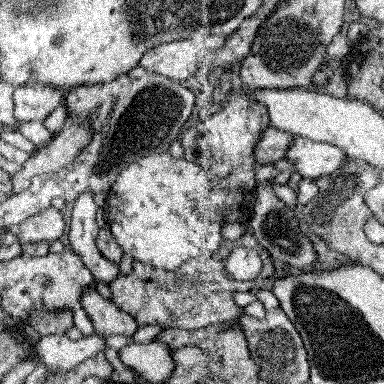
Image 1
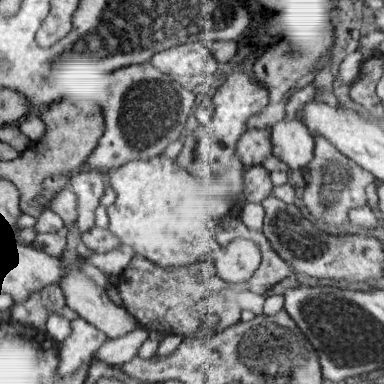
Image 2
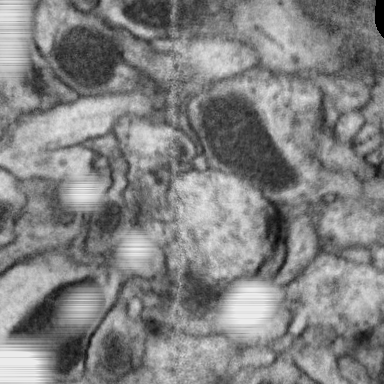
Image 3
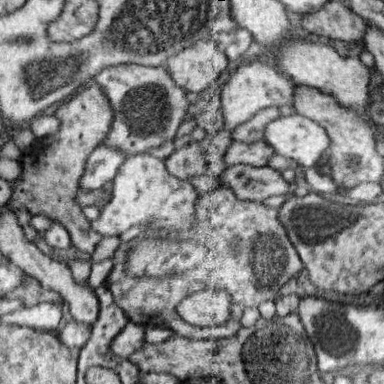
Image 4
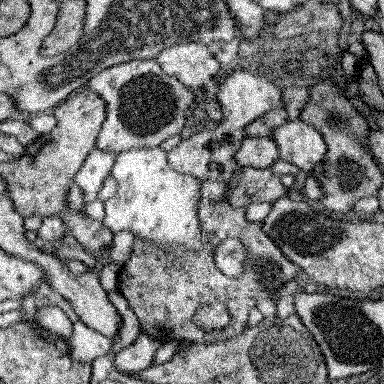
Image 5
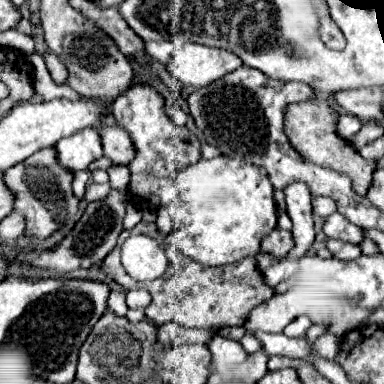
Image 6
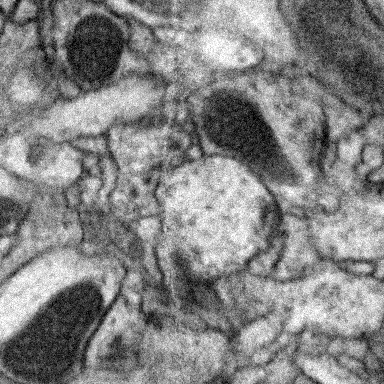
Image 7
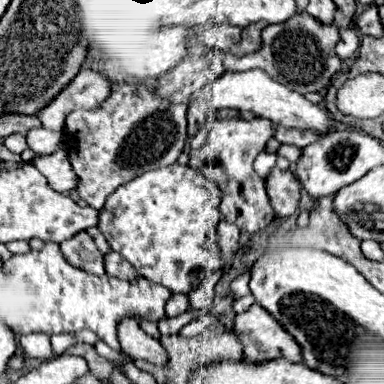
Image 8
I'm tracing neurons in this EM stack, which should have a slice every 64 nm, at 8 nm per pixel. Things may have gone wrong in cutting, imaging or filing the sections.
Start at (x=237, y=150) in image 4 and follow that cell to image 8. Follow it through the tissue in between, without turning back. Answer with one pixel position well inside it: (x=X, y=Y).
(x=284, y=136)

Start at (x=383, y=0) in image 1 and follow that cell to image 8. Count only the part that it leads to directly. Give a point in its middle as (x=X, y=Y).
(x=369, y=22)

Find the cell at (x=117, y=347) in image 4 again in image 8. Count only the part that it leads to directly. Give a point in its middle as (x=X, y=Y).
(x=60, y=373)

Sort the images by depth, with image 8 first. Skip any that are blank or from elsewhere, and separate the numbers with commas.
8, 7, 3, 1, 6, 2, 5, 4

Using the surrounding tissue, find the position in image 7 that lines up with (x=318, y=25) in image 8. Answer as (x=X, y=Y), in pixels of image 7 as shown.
(x=77, y=12)

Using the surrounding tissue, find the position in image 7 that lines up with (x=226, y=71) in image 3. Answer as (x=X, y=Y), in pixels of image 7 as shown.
(x=227, y=66)

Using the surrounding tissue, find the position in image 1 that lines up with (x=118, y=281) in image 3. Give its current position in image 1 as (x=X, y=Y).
(x=272, y=285)

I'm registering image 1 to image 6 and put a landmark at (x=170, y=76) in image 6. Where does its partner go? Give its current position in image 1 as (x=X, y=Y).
(x=208, y=72)

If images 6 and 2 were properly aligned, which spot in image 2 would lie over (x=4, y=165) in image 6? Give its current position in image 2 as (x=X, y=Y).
(x=369, y=166)

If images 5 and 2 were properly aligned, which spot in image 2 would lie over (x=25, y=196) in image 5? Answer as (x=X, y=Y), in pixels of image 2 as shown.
(x=26, y=196)

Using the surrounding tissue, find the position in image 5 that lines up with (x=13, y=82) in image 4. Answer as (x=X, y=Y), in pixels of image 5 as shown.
(x=18, y=89)

